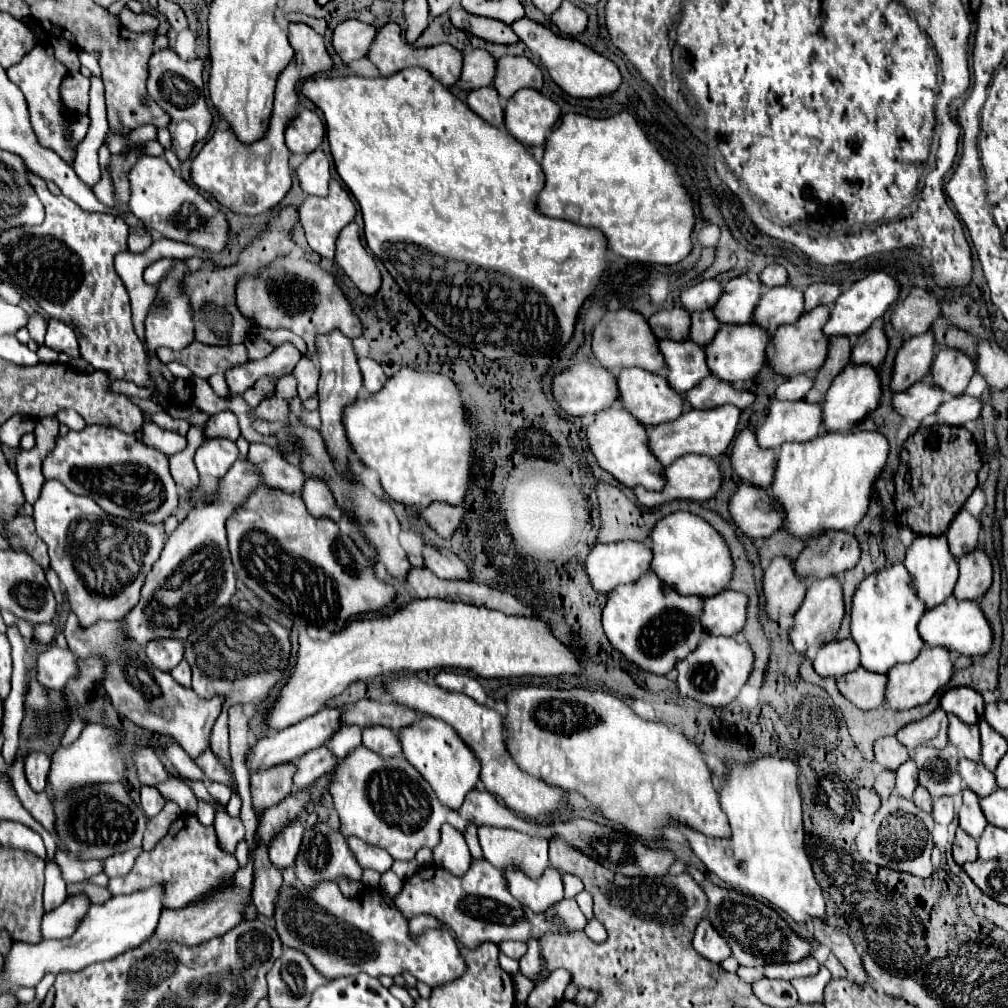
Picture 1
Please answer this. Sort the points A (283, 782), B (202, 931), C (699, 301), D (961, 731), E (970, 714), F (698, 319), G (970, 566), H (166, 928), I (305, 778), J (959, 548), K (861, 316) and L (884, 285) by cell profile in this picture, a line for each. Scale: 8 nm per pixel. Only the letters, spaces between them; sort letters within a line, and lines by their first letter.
A
B H
C
D
E
F
G
I
J
K L

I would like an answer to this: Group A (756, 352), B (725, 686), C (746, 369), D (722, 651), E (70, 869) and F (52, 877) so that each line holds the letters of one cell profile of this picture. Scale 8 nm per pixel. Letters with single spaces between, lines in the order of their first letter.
A C
B D
E
F

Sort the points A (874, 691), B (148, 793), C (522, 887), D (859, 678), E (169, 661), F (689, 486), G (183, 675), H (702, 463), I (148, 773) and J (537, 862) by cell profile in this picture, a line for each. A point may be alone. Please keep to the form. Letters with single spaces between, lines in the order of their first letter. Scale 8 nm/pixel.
A D
B
C
E
F H
G
I
J

